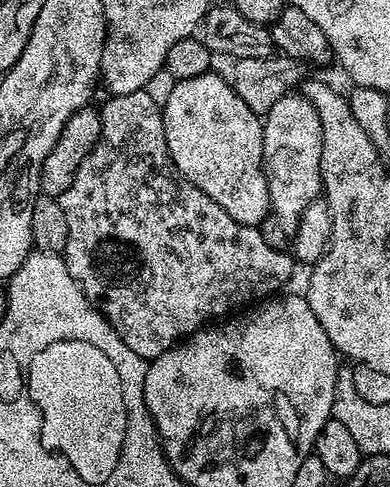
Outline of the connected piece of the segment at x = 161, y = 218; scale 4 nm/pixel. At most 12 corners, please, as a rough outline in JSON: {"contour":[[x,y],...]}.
{"contour":[[99,107],[62,257],[145,360],[283,291],[289,251]]}

